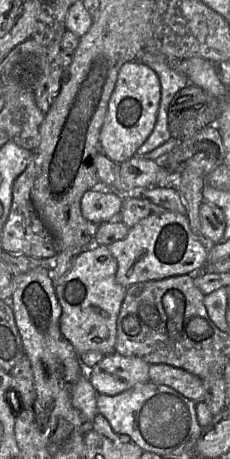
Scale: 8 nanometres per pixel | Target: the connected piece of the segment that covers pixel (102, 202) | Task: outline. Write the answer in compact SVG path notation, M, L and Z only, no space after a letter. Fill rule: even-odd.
M89 190L81 200L82 215L98 229L99 225L111 223L120 215L124 196L116 191Z

